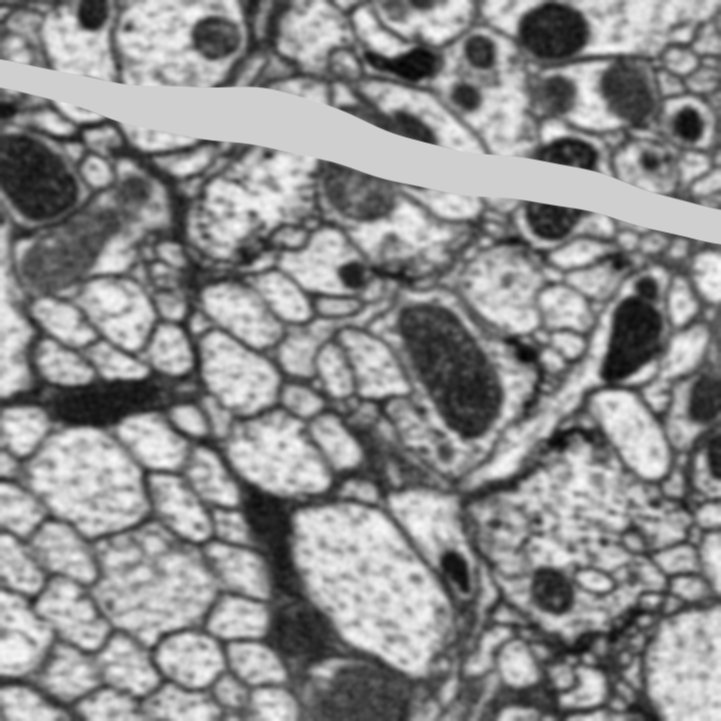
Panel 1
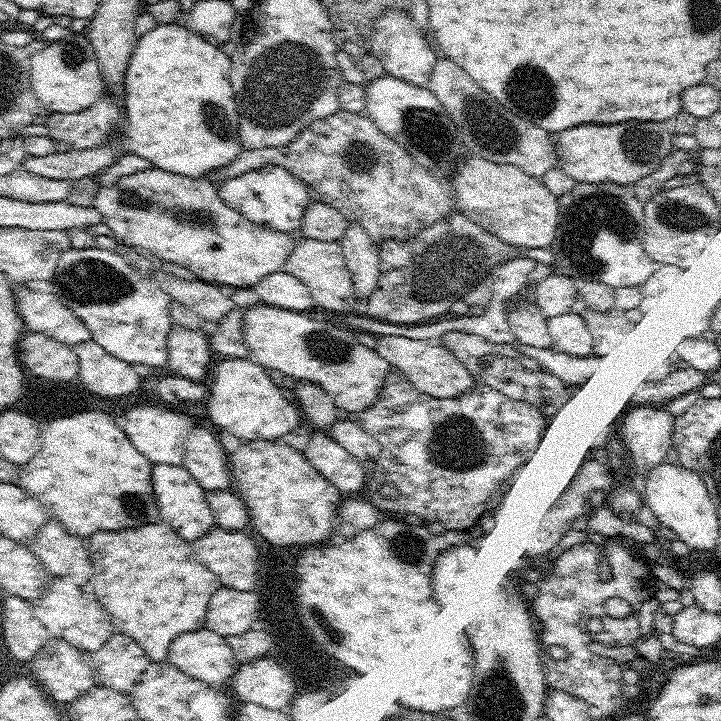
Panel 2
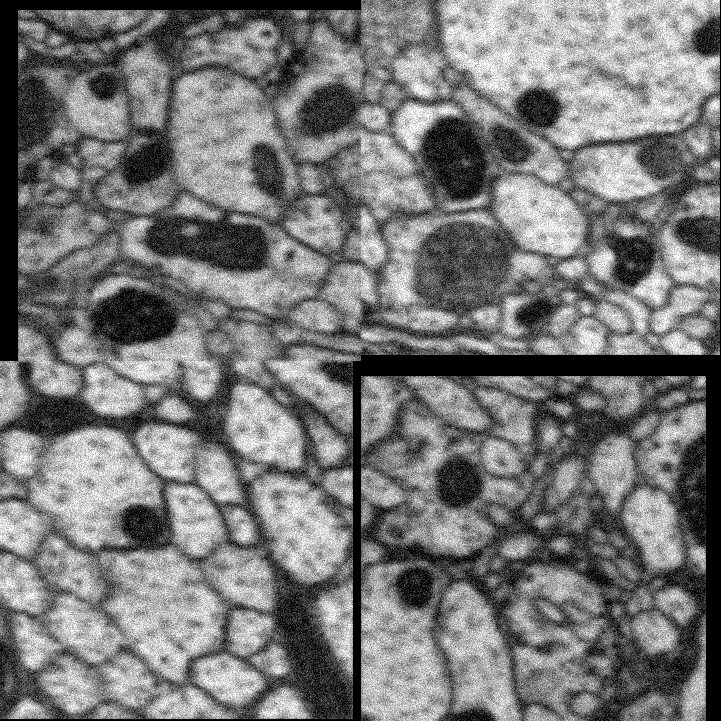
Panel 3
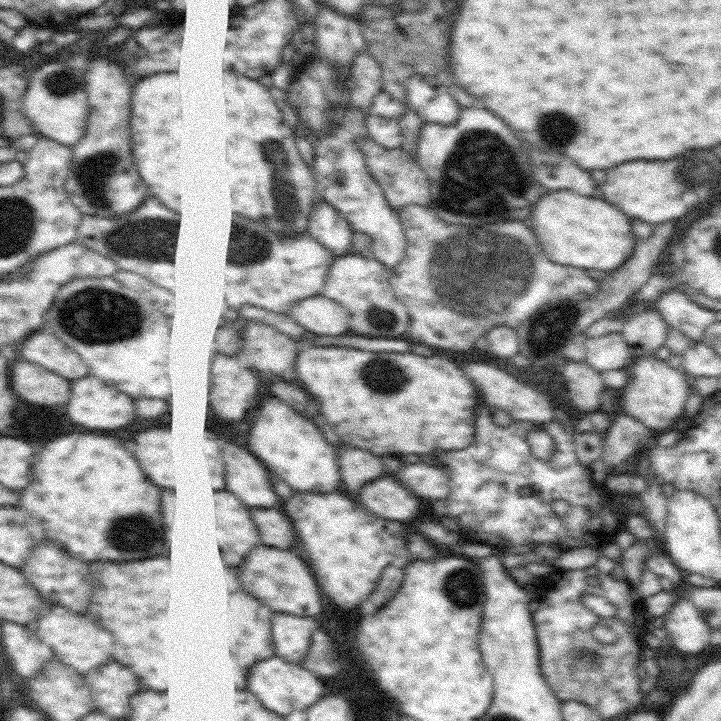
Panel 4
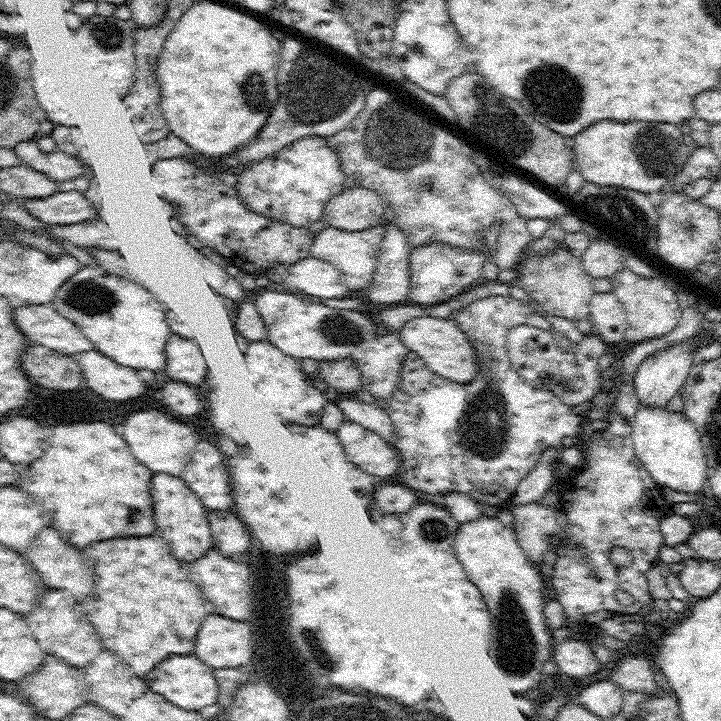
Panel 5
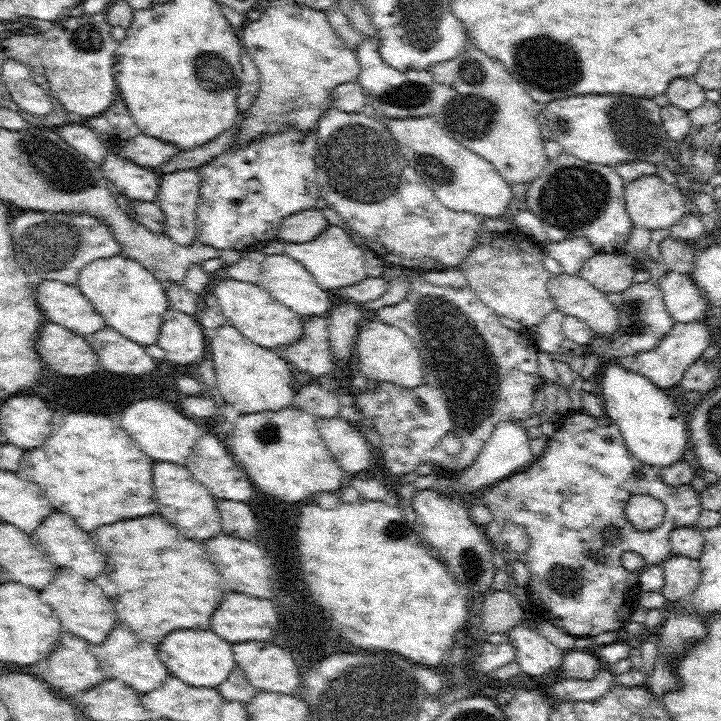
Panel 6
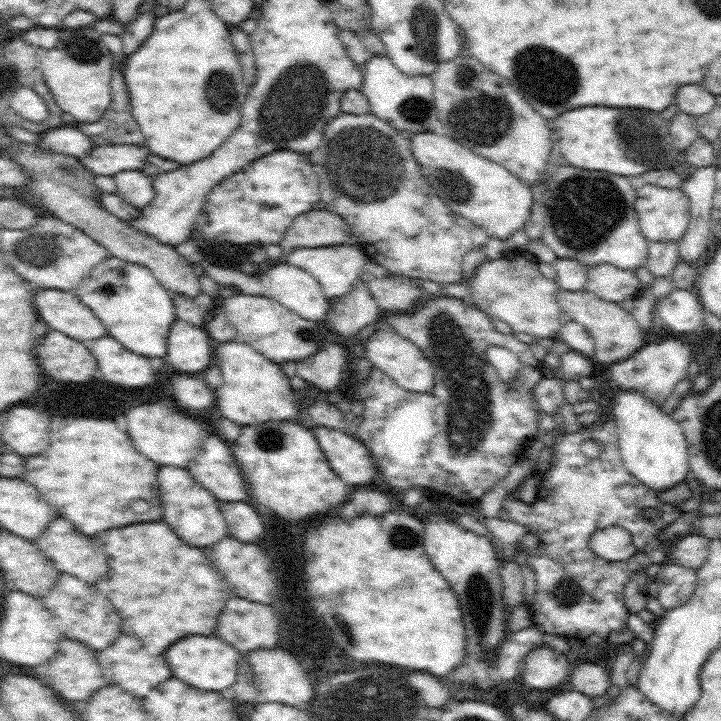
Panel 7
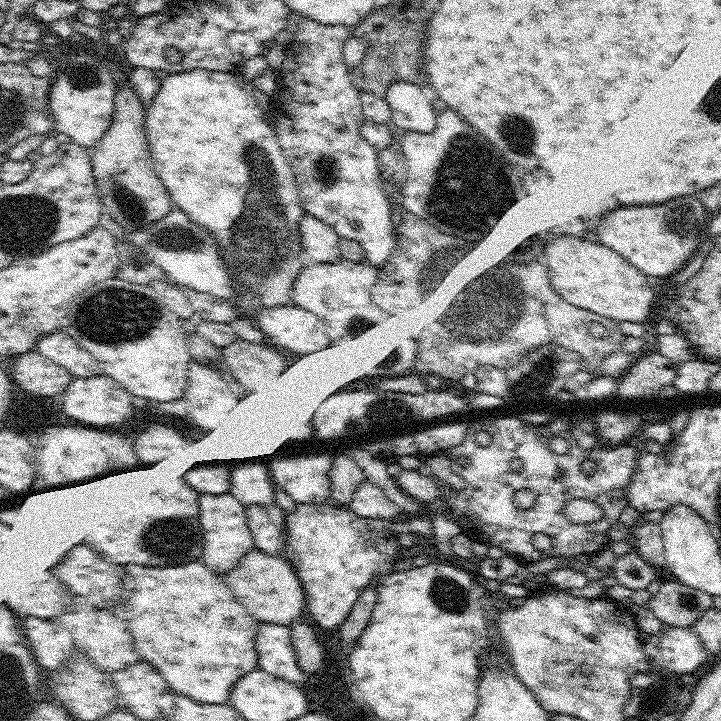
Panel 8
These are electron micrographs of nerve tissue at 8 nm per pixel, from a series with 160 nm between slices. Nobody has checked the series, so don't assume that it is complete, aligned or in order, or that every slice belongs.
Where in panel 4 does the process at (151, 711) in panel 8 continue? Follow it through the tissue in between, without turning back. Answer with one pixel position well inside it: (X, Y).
(111, 687)

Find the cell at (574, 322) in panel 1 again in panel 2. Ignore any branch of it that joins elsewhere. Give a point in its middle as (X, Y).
(614, 335)

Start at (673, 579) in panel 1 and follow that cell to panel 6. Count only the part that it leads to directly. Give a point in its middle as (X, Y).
(682, 575)

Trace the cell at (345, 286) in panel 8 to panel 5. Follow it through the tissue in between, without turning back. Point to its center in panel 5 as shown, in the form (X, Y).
(355, 253)

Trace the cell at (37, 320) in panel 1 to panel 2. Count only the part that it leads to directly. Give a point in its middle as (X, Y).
(41, 313)

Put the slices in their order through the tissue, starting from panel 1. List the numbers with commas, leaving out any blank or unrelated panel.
1, 6, 7, 5, 2, 3, 4, 8

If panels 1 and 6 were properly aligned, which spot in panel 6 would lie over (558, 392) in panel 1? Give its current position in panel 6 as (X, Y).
(563, 366)

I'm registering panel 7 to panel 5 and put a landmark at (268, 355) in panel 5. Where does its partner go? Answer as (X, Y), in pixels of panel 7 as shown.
(252, 369)

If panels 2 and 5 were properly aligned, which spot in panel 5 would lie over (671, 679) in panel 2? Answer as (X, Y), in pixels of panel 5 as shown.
(680, 636)

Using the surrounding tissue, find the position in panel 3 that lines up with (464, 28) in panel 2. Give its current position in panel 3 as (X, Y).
(475, 33)

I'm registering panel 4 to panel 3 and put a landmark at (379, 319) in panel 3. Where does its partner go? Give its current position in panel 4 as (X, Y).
(396, 324)

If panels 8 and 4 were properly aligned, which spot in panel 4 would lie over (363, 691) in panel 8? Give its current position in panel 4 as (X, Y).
(387, 692)

